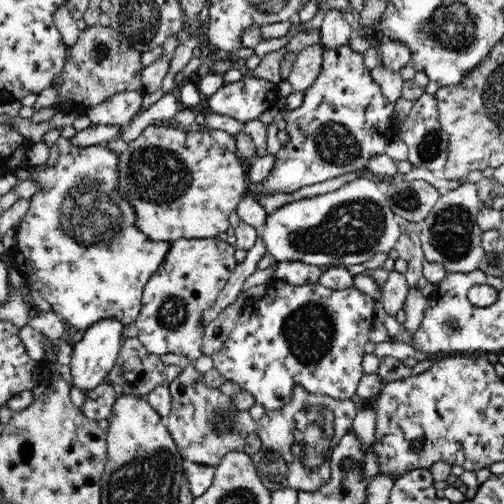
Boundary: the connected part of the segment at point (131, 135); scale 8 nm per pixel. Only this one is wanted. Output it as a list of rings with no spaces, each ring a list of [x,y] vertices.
[[[165,93],[156,103],[136,115],[128,124],[128,128],[120,138],[124,141],[133,141],[138,138],[148,126],[160,125],[161,122],[173,120],[180,111],[180,102],[172,93]]]

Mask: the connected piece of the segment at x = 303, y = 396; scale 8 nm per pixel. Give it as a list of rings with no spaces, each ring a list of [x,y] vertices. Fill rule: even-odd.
[[[296,386],[292,390],[292,398],[280,410],[266,411],[257,420],[256,434],[260,437],[261,448],[251,456],[251,460],[259,473],[263,485],[270,490],[292,488],[297,492],[318,492],[328,480],[330,480],[330,451],[340,442],[340,439],[352,429],[355,419],[356,404],[351,399],[336,400],[331,396],[310,394],[302,386]]]

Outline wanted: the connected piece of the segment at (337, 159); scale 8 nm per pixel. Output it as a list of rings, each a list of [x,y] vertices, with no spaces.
[[[350,46],[340,48],[322,47],[322,70],[318,78],[303,90],[302,104],[290,112],[286,120],[286,133],[290,139],[281,144],[275,158],[275,165],[270,171],[266,182],[262,182],[262,195],[270,193],[291,193],[301,186],[318,184],[337,176],[366,168],[368,160],[385,153],[386,146],[396,136],[393,128],[395,104],[390,102],[381,91],[379,84],[374,82],[371,71],[364,66],[363,54],[354,52]]]

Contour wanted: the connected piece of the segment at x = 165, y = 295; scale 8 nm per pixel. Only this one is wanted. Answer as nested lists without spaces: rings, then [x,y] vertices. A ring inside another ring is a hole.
[[[220,237],[206,239],[181,239],[171,241],[164,262],[160,268],[147,280],[141,296],[141,309],[139,310],[135,326],[138,328],[140,342],[148,349],[148,352],[158,355],[177,354],[194,362],[202,356],[202,314],[210,310],[216,303],[219,292],[225,287],[234,268],[238,266],[236,261],[235,245],[230,245]]]

